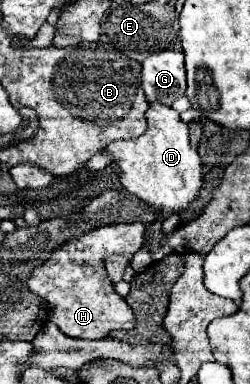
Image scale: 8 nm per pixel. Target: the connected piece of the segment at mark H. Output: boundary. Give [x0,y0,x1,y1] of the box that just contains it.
[27,222,145,338]

